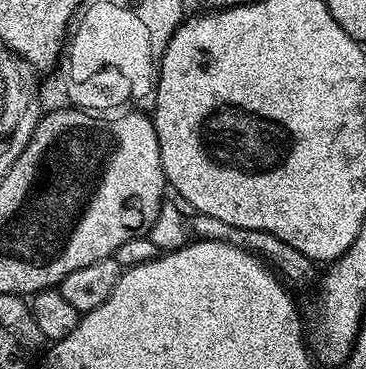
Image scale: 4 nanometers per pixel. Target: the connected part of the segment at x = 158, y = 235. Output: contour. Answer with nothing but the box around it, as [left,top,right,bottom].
[149,201,313,283]

